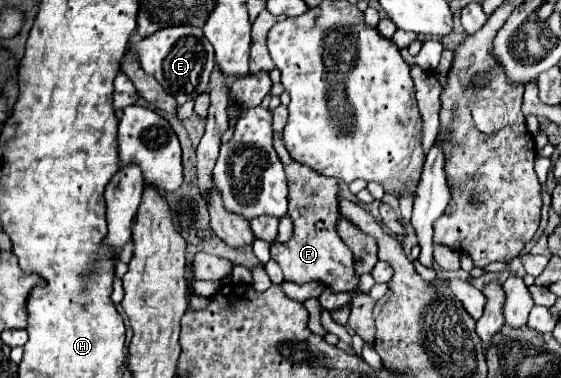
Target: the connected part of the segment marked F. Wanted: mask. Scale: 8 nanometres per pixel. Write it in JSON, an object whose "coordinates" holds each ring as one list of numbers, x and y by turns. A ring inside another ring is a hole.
{"coordinates":[[274,133,274,149,284,163,284,171,288,177,288,215,294,221,294,235,286,243,272,243,272,257,278,261,280,269,284,271,286,281,306,283,306,281,322,281,332,291,352,291,356,289,358,277,354,273,354,255,342,243,336,233,336,221,340,219,338,211,338,181,318,171,304,167,302,163,294,161,284,143,282,133]]}

